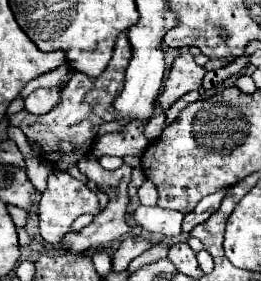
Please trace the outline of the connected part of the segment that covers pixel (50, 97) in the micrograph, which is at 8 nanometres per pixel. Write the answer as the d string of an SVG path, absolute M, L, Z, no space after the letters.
M40 87L40 89L32 91L24 103L26 103L28 113L44 115L44 113L50 113L60 101L62 101L62 93L58 87L52 87L52 89Z

